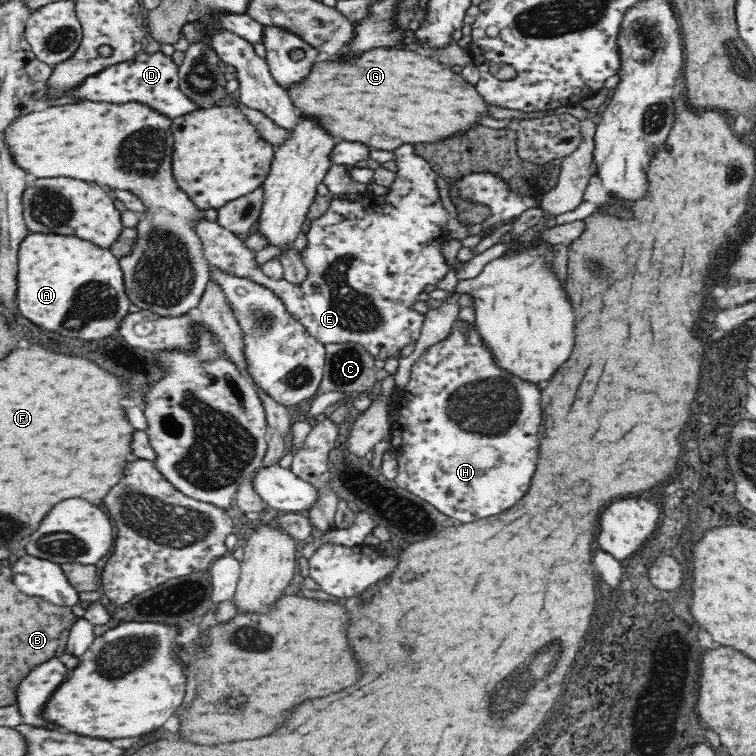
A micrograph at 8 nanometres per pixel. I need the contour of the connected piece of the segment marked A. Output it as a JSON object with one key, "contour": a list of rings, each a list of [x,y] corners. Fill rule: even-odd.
{"contour":[[[30,233],[20,245],[18,262],[19,311],[40,330],[88,342],[108,338],[119,332],[122,321],[130,312],[132,302],[126,292],[121,262],[112,254],[111,249],[100,248],[93,242],[78,237]]]}

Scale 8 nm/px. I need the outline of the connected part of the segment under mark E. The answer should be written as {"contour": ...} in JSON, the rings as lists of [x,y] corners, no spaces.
{"contour":[[[400,146],[395,150],[397,159],[395,160],[396,168],[396,180],[386,187],[386,194],[373,194],[370,190],[364,190],[362,193],[358,193],[358,198],[333,198],[330,208],[319,218],[312,221],[310,230],[307,232],[307,245],[302,250],[301,255],[308,269],[308,275],[302,282],[290,282],[286,280],[285,277],[280,279],[270,278],[264,271],[263,266],[258,264],[256,256],[258,256],[258,250],[255,248],[250,248],[244,241],[240,238],[222,229],[216,221],[208,221],[203,215],[194,216],[188,220],[189,226],[196,233],[196,237],[200,239],[200,249],[202,249],[202,254],[204,259],[206,259],[210,265],[218,267],[220,270],[226,271],[231,275],[248,279],[256,284],[264,286],[264,288],[272,291],[274,295],[278,296],[286,310],[290,313],[290,316],[294,317],[302,328],[306,329],[316,340],[322,342],[322,344],[344,344],[344,343],[356,343],[364,347],[372,357],[378,358],[378,360],[384,360],[386,362],[388,359],[396,359],[400,362],[404,357],[410,355],[414,351],[414,346],[420,340],[423,324],[427,317],[427,312],[418,312],[414,310],[414,304],[420,300],[420,294],[428,288],[428,286],[436,286],[438,282],[442,282],[442,278],[450,272],[456,272],[458,268],[464,265],[464,262],[456,261],[455,264],[452,262],[452,268],[450,264],[446,262],[446,256],[442,254],[442,246],[444,242],[448,239],[448,209],[445,207],[444,201],[440,196],[440,187],[438,186],[440,176],[422,157],[418,157],[416,153],[412,150],[413,146]]]}

